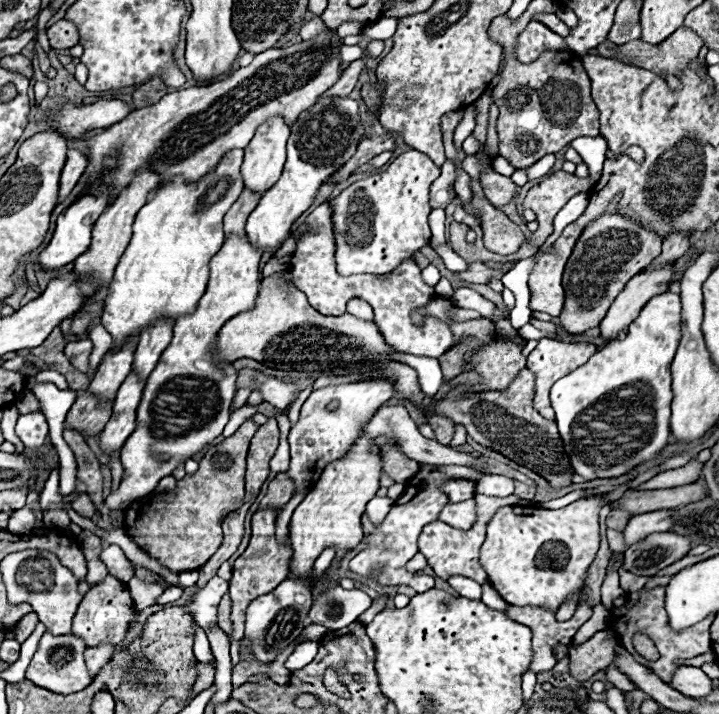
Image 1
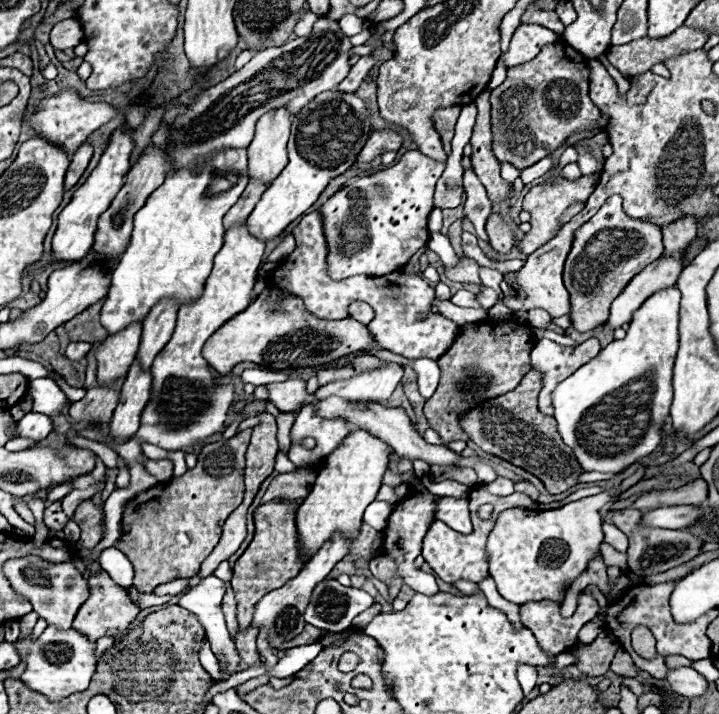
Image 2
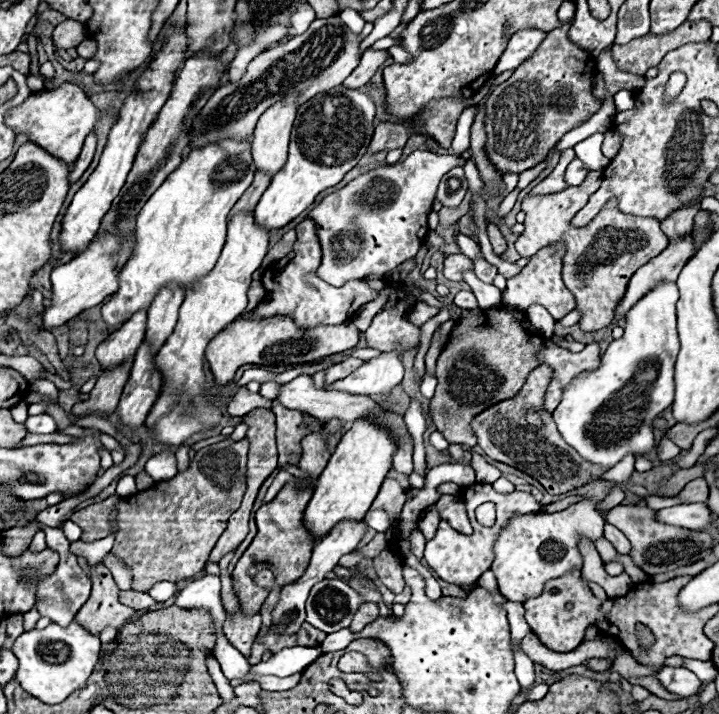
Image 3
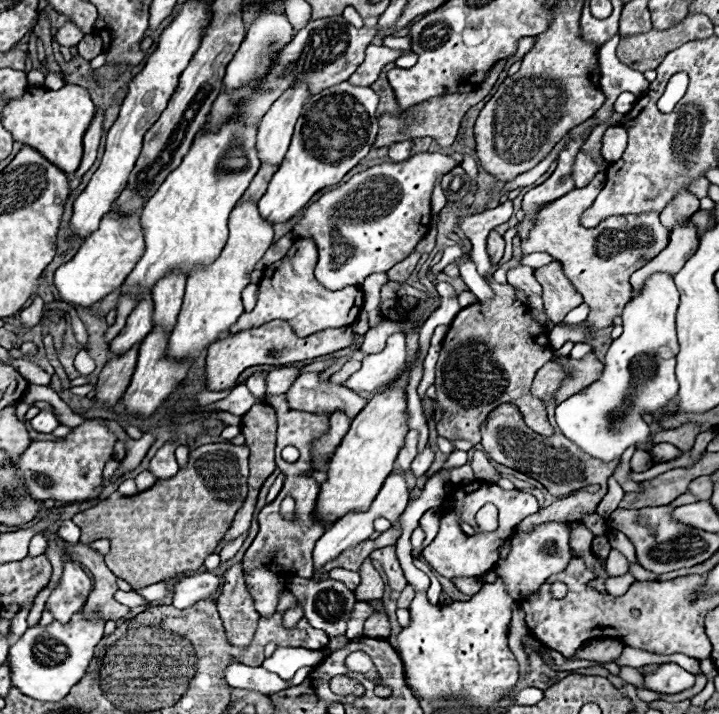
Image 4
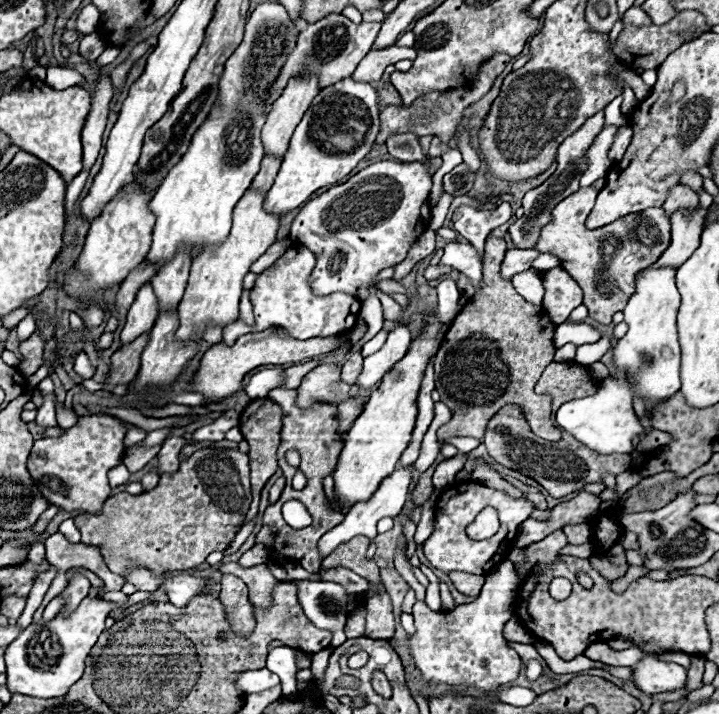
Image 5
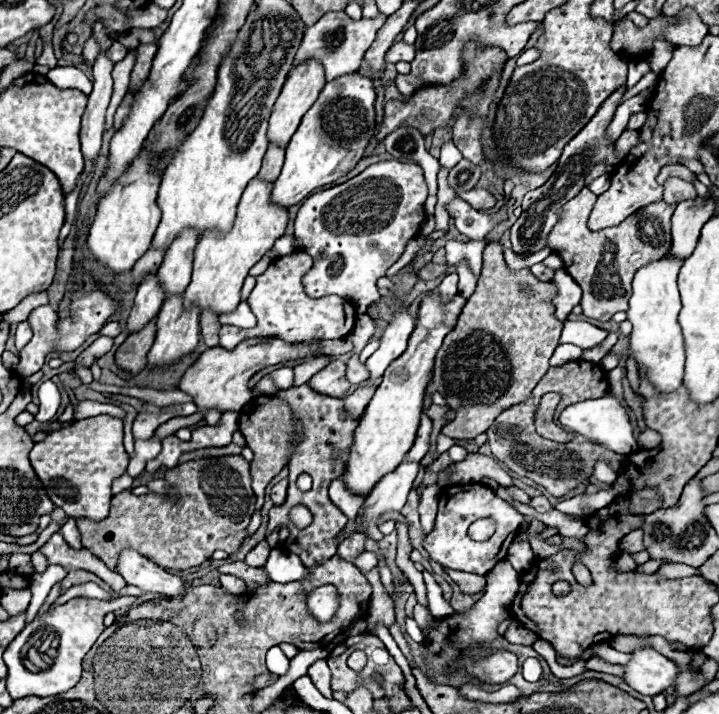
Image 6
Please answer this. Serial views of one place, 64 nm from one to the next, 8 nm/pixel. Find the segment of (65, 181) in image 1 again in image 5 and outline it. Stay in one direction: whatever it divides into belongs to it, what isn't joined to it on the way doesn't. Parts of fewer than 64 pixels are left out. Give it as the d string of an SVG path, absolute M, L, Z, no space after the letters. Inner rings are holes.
M98 66L98 86L96 86L96 94L92 96L92 108L82 130L82 146L84 146L82 170L90 170L94 160L98 158L98 152L102 148L102 132L108 118L108 102L112 98L110 76L100 70L102 66Z

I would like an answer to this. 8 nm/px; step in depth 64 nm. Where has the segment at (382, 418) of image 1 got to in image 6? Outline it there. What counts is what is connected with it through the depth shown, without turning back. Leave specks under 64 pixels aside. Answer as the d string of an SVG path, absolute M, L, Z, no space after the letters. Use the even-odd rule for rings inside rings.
M332 360L326 368L316 372L306 384L318 394L326 394L332 398L344 398L350 388L350 382L346 380L344 374L346 374L346 362Z

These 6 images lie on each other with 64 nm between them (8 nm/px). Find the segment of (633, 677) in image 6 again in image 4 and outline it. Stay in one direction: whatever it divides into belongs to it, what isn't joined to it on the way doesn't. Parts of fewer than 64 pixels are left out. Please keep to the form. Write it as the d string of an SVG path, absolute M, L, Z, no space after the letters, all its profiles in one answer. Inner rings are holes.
M662 664L654 674L646 674L648 690L664 692L664 694L678 694L692 688L696 676L680 668L678 664Z

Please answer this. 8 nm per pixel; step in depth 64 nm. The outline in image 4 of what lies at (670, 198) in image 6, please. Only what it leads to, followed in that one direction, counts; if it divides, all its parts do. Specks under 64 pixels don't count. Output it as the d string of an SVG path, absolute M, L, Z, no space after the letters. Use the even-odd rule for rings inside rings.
M686 192L686 194L680 194L678 198L674 198L674 202L670 202L670 206L666 206L666 210L660 214L660 222L668 230L674 230L678 224L688 222L690 216L696 214L698 210L700 210L700 200L694 194Z

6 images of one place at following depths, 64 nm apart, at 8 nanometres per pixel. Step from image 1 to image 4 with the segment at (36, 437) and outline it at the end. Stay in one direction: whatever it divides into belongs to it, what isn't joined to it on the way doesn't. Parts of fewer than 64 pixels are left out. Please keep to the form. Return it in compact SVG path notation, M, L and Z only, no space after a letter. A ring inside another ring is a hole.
M40 410L40 414L36 418L30 420L30 426L36 430L36 432L52 432L56 426L60 426L60 422L56 420L56 416L50 412L50 410Z

